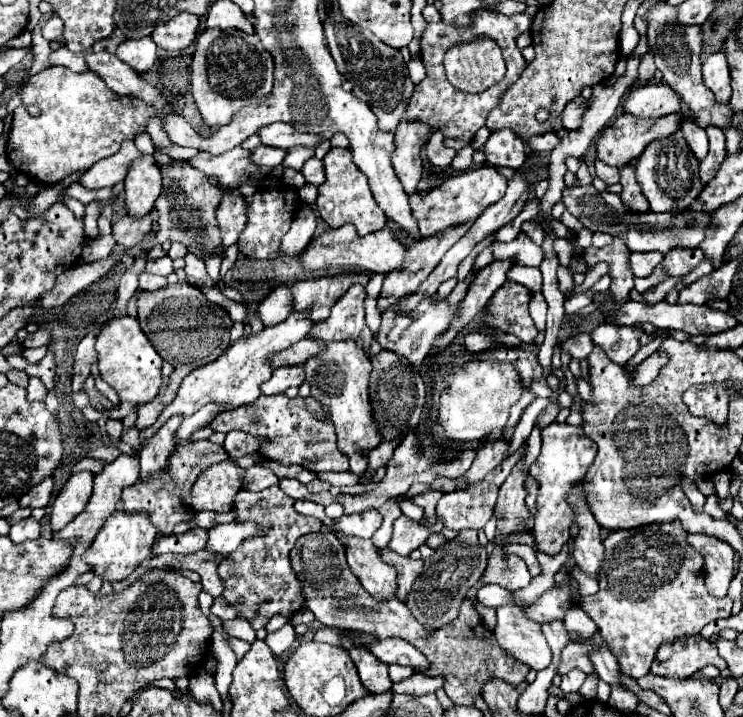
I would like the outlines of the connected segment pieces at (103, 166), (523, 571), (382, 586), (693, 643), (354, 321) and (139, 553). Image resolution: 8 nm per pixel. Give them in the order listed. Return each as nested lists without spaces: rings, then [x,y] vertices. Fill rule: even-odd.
[[[124,141],[120,151],[112,157],[104,157],[98,163],[94,163],[82,177],[80,183],[86,189],[102,189],[102,187],[114,187],[116,183],[124,181],[128,173],[128,165],[134,157],[138,157],[140,151],[132,141]]]
[[[496,543],[494,553],[488,561],[488,567],[484,571],[486,583],[498,583],[506,589],[522,589],[530,583],[532,575],[526,567],[526,563],[518,555],[508,555],[504,551],[504,543]]]
[[[348,535],[346,557],[352,573],[356,573],[368,593],[374,593],[376,599],[394,599],[396,569],[382,559],[380,549],[370,539]]]
[[[694,635],[662,645],[656,653],[650,671],[660,677],[688,679],[706,665],[726,669],[724,659],[716,653],[716,645],[708,639],[700,639],[698,635]]]
[[[352,285],[332,307],[330,317],[320,323],[320,339],[336,339],[336,337],[354,337],[358,339],[362,329],[366,327],[364,319],[364,301],[366,301],[366,287]]]
[[[114,511],[104,525],[100,527],[94,543],[90,545],[88,553],[84,553],[84,561],[92,565],[96,573],[102,575],[106,581],[120,581],[128,577],[136,565],[152,555],[152,545],[156,541],[156,525],[150,521],[148,511]]]

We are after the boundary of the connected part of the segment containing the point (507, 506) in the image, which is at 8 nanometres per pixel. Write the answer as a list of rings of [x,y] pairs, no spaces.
[[[522,455],[514,465],[514,469],[510,471],[510,475],[506,477],[506,481],[502,483],[498,503],[494,509],[498,517],[498,531],[504,535],[522,531],[516,525],[520,519],[528,517],[528,511],[524,505],[524,497],[528,495],[526,479],[528,479],[528,471],[524,471],[524,455]]]

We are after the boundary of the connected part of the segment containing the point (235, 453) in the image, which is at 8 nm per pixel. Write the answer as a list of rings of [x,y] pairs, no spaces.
[[[230,431],[226,435],[226,441],[224,441],[226,453],[232,459],[244,457],[244,455],[250,455],[250,453],[256,453],[258,451],[258,445],[260,445],[260,441],[256,441],[256,437],[248,435],[244,431]]]

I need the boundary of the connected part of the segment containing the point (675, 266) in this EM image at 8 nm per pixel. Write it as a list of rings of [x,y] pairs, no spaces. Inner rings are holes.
[[[676,247],[664,255],[662,265],[668,269],[670,275],[680,277],[680,275],[688,275],[690,271],[694,271],[702,259],[704,259],[704,253],[700,247],[694,247],[694,249]]]

